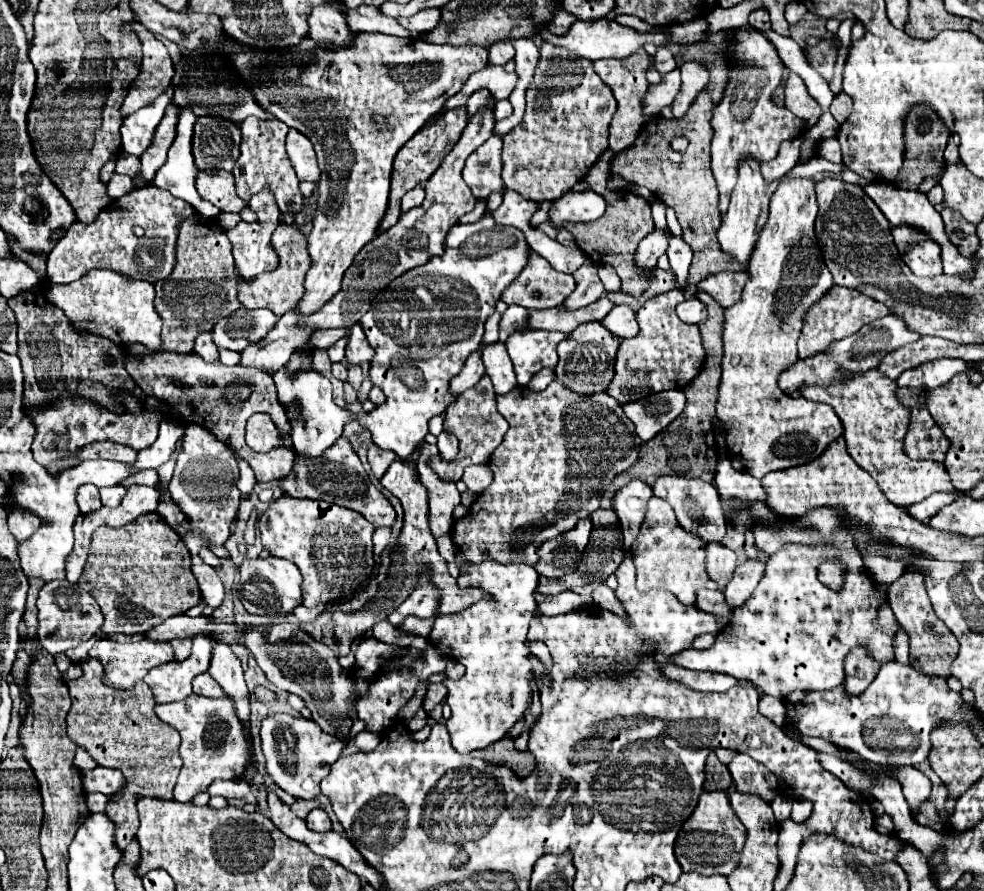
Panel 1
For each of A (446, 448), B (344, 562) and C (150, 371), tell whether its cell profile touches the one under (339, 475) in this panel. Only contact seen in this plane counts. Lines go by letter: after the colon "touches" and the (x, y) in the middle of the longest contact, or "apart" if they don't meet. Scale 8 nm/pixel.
A: apart
B: touches (334, 504)
C: touches (290, 471)

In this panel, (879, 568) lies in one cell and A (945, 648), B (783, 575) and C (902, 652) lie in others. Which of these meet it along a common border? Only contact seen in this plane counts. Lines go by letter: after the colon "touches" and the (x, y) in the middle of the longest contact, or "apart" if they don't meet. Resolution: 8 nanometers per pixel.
A: touches (896, 579)
B: touches (868, 571)
C: apart

